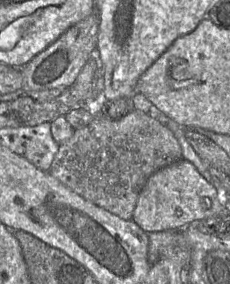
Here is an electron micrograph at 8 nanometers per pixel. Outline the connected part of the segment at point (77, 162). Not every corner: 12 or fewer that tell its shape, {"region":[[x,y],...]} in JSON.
{"region":[[97,114],[49,173],[133,220],[149,177],[182,157],[149,114]]}

